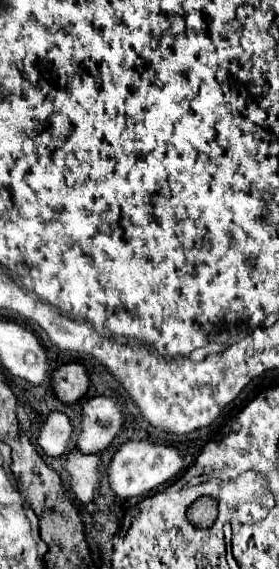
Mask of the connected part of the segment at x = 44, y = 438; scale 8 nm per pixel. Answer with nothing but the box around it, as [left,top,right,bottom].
[38,411,72,457]

